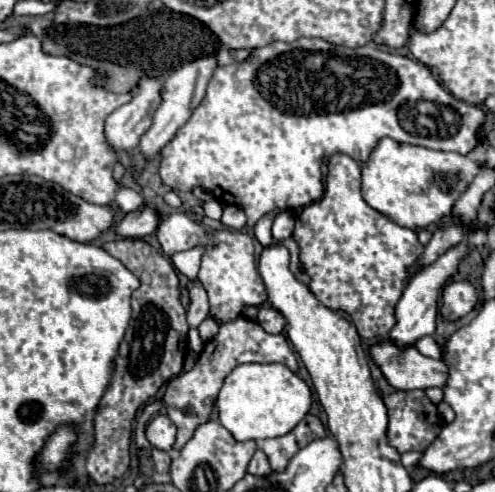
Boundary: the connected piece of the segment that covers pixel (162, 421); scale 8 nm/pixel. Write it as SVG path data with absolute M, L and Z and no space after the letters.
M157 414L147 424L147 440L151 442L151 446L169 452L175 442L175 424L165 414Z

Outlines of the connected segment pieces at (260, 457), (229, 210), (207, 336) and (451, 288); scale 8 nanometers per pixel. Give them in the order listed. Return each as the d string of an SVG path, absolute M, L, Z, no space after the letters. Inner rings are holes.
M257 450L255 456L251 458L249 474L253 474L253 476L269 476L271 474L271 466L267 462L267 456L261 450Z
M225 206L225 208L223 208L223 218L221 218L221 222L223 222L223 224L229 224L229 228L233 228L233 230L241 230L241 228L245 226L245 222L247 222L247 216L245 216L245 212L243 212L241 208L237 208L237 206Z
M205 318L205 320L203 320L203 324L199 326L201 340L203 340L203 342L209 342L213 336L217 336L217 330L219 330L219 326L217 326L211 318Z
M469 280L449 282L443 288L443 296L441 296L441 316L449 322L459 320L461 316L473 310L477 298L479 298L479 292Z

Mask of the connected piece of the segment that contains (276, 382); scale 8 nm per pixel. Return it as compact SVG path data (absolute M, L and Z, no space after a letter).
M239 364L217 396L219 422L239 442L279 438L293 430L311 408L311 390L283 364Z

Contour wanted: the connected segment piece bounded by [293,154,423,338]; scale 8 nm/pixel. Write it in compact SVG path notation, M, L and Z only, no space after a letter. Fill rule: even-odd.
M345 154L329 158L323 196L305 206L295 220L301 262L311 278L311 292L329 308L351 314L361 338L387 336L395 326L393 308L409 284L409 268L423 254L417 234L393 224L361 196L361 164Z

